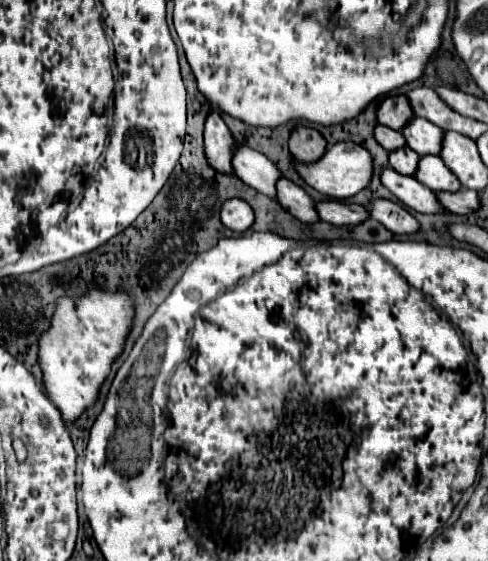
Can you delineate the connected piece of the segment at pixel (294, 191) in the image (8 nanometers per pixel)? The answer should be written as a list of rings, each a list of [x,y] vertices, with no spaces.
[[[281,176],[277,180],[277,202],[291,214],[297,216],[297,220],[305,220],[305,222],[313,222],[319,220],[317,212],[313,212],[313,200],[307,196],[307,192],[303,188],[299,188],[297,184],[293,184],[289,178]]]

